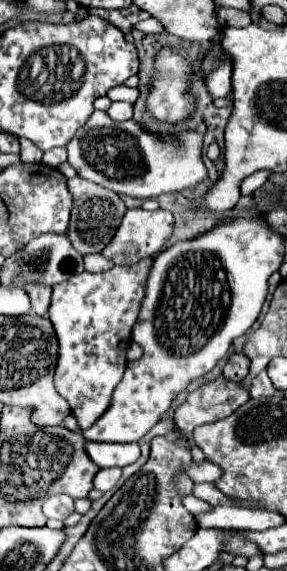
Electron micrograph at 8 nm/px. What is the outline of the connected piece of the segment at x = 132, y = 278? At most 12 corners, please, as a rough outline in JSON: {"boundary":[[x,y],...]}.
{"boundary":[[153,258],[53,288],[55,388],[111,406]]}

